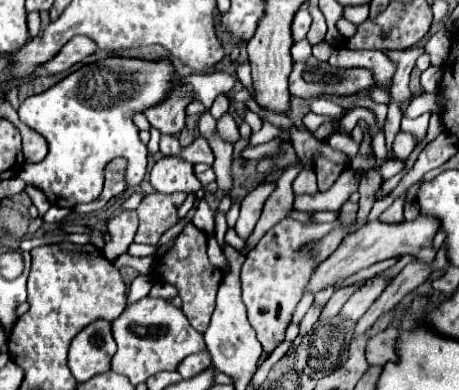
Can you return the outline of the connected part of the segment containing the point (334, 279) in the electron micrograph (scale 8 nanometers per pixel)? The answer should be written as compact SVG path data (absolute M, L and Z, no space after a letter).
M418 216L416 220L402 222L402 224L384 224L380 220L368 222L360 230L350 232L342 240L342 244L314 270L314 276L310 278L310 282L304 288L304 294L306 292L318 294L320 290L324 290L328 286L336 286L338 282L346 280L348 276L356 274L362 268L368 268L380 260L402 256L402 254L414 254L414 256L418 256L420 262L432 266L432 262L436 258L436 252L432 248L432 238L436 232L438 232L438 222L434 218L426 218L426 216Z

